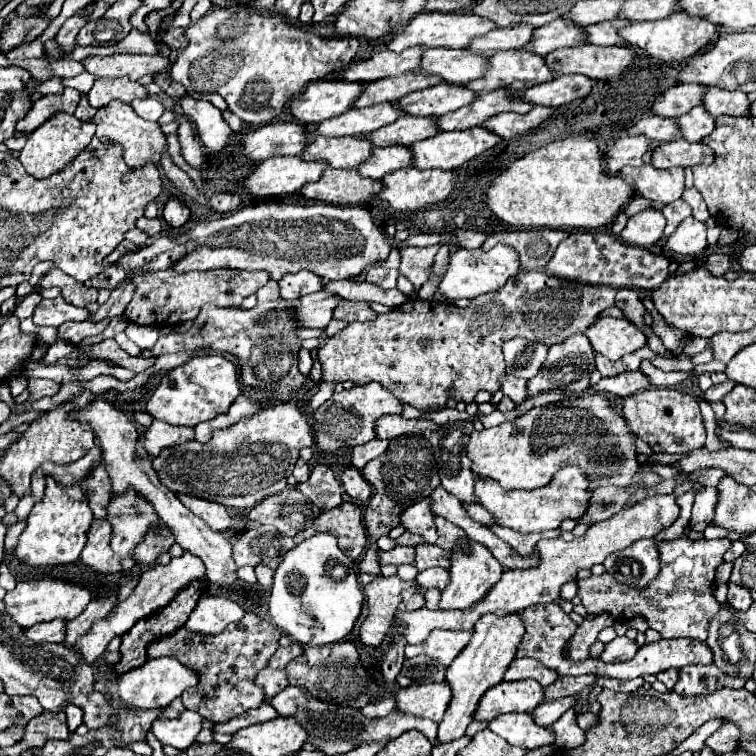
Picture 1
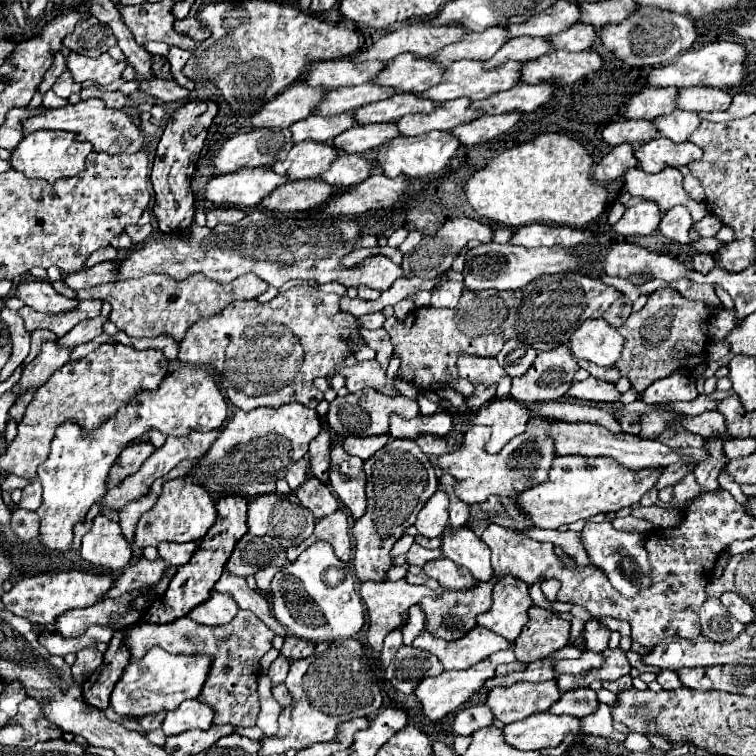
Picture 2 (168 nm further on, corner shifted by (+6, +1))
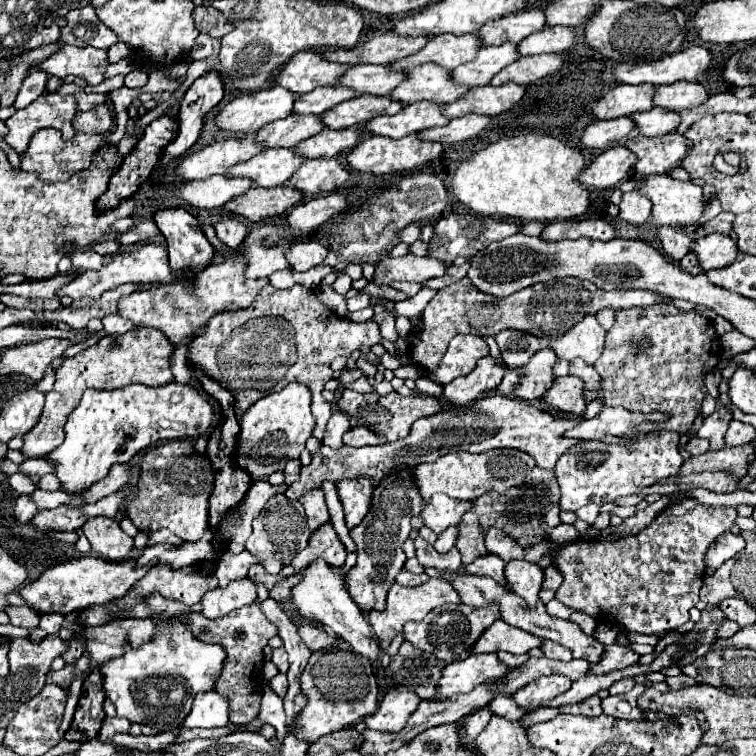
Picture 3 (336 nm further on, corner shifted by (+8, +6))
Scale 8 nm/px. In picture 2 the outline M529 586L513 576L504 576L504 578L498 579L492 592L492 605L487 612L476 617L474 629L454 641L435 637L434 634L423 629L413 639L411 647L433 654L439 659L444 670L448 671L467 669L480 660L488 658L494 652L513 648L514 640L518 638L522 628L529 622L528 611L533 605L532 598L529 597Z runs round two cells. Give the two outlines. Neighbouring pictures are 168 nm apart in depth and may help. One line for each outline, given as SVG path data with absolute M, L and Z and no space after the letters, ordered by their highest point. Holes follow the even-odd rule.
M513 576L498 579L492 592L492 605L476 617L476 625L514 643L529 622L528 611L533 605L529 586Z
M476 625L462 638L456 638L454 641L435 637L423 629L413 639L411 647L433 654L439 659L444 670L453 671L467 669L494 652L513 648L513 644L506 638Z

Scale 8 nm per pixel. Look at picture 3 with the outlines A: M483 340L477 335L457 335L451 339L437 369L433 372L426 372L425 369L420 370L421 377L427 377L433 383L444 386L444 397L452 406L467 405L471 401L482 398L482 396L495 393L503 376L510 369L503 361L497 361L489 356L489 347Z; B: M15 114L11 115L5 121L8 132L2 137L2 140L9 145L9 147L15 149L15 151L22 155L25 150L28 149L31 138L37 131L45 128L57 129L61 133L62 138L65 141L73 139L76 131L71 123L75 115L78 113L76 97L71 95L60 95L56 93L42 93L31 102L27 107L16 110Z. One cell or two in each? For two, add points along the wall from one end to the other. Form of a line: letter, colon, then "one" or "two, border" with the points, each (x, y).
A: two, border (488, 356), (483, 356), (470, 372), (457, 376), (444, 386)
B: one

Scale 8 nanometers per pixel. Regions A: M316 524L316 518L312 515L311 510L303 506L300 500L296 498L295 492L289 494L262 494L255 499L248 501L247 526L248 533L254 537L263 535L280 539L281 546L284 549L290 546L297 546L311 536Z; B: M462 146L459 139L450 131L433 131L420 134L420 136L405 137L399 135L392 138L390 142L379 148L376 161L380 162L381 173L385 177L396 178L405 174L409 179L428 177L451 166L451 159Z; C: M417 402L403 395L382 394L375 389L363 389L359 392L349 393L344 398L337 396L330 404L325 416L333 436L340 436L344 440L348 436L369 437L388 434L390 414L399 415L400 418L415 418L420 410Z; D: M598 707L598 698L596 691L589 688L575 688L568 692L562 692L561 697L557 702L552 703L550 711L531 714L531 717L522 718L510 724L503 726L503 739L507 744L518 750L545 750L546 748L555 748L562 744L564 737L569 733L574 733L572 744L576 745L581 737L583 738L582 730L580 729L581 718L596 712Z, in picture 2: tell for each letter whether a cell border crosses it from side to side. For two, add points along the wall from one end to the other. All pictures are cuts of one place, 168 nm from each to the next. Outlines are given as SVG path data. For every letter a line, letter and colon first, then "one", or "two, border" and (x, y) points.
A: one
B: one
C: one
D: two, border (549, 711), (555, 714), (567, 713), (579, 719)

